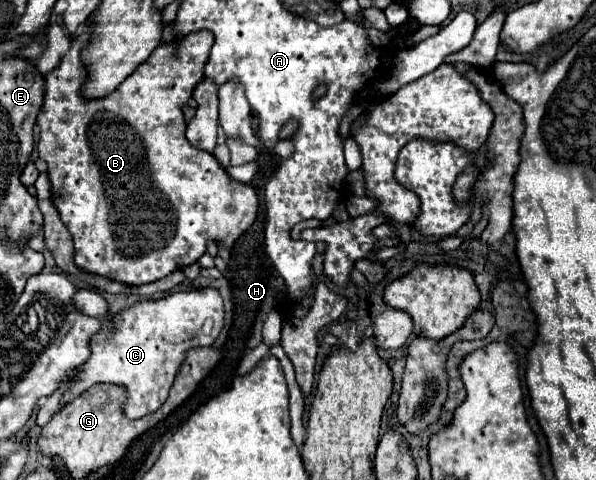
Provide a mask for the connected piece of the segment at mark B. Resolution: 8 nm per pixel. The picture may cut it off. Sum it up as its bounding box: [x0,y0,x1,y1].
[36,21,258,287]

